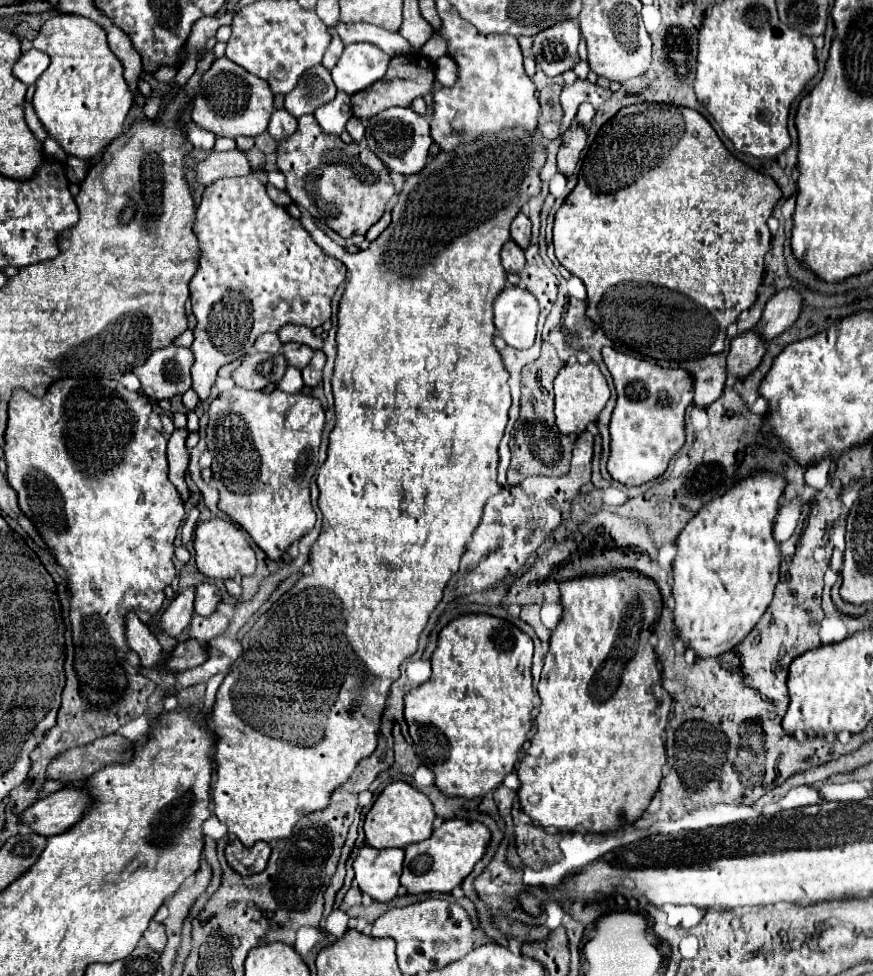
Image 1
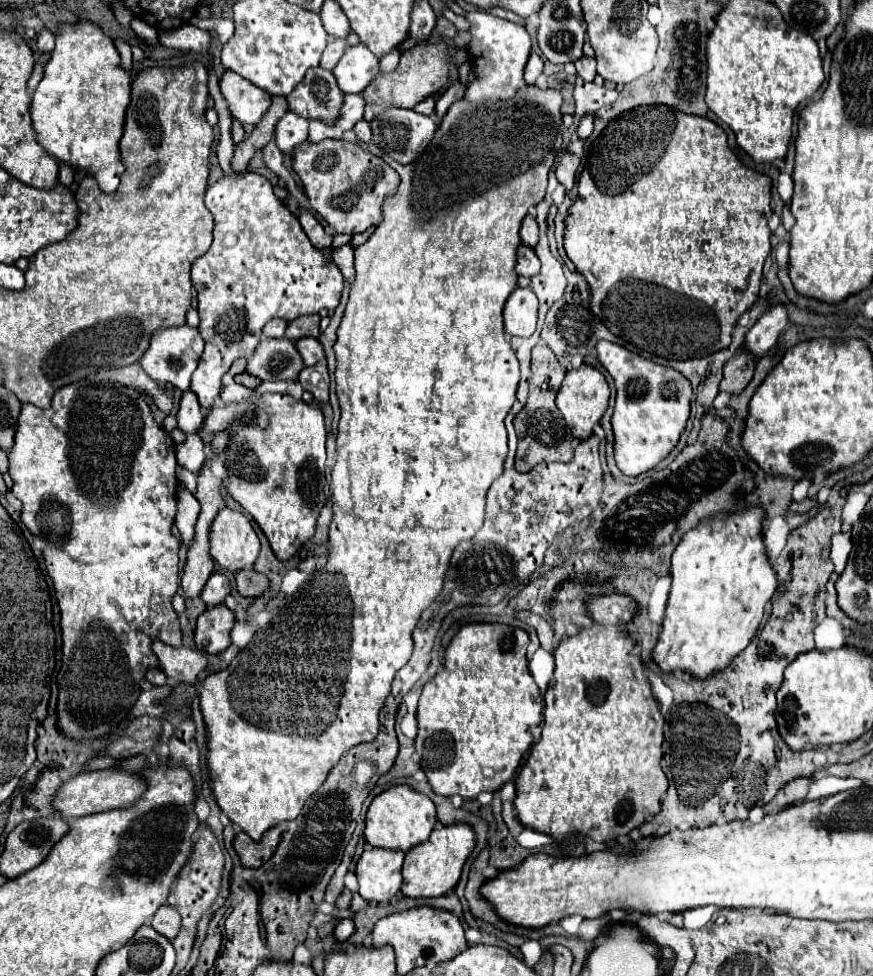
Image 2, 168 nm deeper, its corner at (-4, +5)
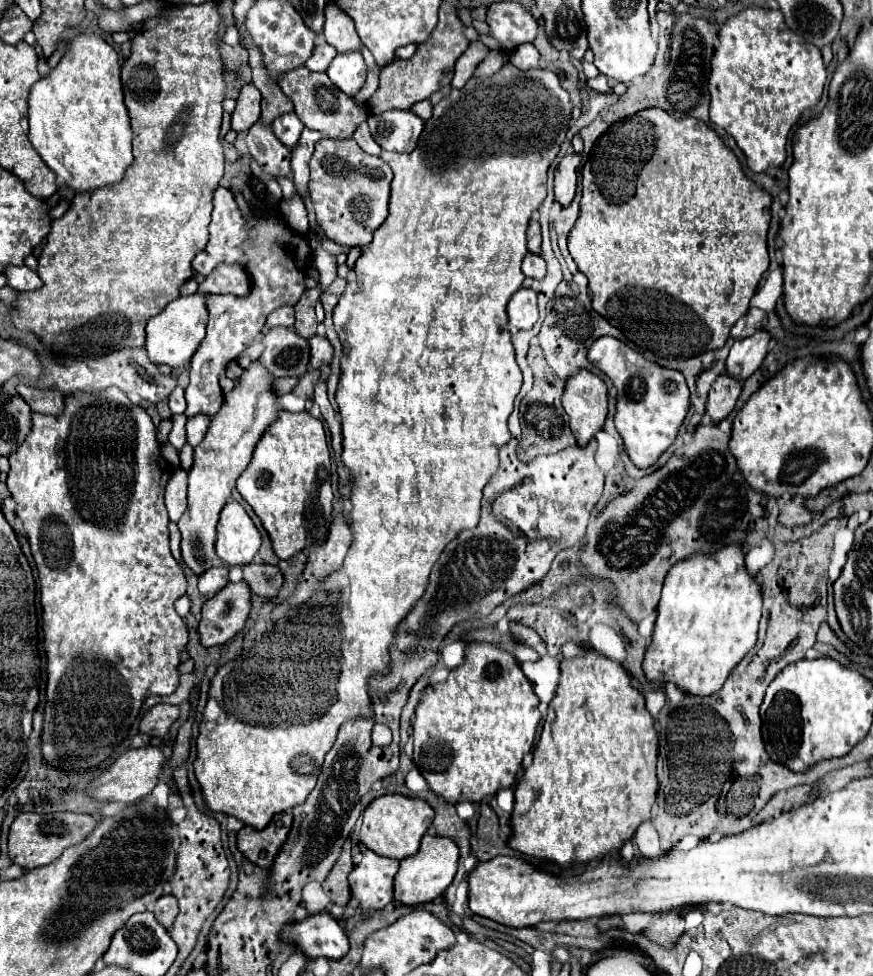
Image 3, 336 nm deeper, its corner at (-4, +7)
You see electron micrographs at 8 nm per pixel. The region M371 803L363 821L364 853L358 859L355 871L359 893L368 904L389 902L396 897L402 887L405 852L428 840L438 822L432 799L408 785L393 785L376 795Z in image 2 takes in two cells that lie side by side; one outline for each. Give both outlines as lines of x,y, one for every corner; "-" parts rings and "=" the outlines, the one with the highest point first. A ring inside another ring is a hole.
393,785
376,795
371,803
363,821
363,836
372,847
407,852
428,840
438,822
432,799
408,785
=
365,843
364,853
356,863
355,875
358,878
359,893
361,897
370,903
389,902
396,897
402,887
402,867
405,859
405,852
393,849
382,849
372,847

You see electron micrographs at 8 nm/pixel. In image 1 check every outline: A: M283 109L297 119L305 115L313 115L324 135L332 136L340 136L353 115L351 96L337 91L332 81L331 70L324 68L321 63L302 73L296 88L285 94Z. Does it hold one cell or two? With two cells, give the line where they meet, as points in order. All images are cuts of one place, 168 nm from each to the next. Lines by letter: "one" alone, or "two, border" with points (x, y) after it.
A: two, border (337, 91), (332, 99), (320, 105), (313, 114)

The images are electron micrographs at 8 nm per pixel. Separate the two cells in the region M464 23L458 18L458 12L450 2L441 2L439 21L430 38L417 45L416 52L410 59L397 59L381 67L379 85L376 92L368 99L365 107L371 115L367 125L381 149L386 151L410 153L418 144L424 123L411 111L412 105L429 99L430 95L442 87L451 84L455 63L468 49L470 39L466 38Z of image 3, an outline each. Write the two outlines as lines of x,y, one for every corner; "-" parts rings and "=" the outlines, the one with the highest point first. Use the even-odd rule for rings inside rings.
441,2
439,21
430,38
417,45
416,52
410,59
397,59
381,67
379,85
376,92
368,99
365,107
373,115
391,110
411,110
412,105
429,99
430,95
442,87
451,84
455,63
468,49
470,39
466,38
464,23
458,18
458,12
450,2
=
391,110
368,116
367,125
381,149
410,153
418,144
424,123
411,110

